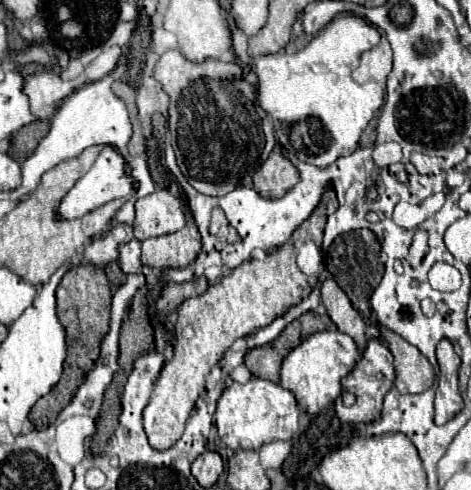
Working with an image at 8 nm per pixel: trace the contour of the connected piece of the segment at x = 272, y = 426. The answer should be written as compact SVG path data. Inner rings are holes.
M252 378L246 384L232 382L222 392L214 414L220 440L232 450L240 448L258 450L262 444L274 440L290 440L292 434L298 430L298 418L300 418L300 408L294 394L282 388L280 384L262 378Z

